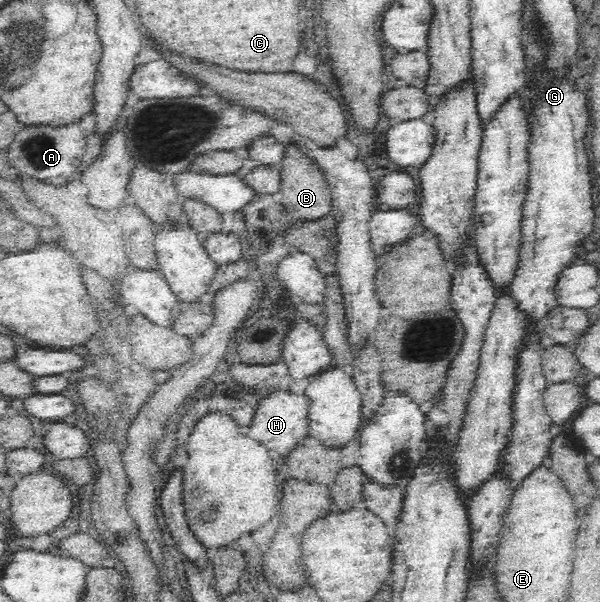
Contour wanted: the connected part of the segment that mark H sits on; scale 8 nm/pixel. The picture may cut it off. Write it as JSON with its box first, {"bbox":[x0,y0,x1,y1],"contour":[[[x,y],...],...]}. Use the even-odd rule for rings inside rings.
{"bbox":[245,390,311,457],"contour":[[[284,390],[263,396],[260,398],[252,424],[248,427],[245,435],[258,440],[266,448],[275,451],[277,457],[285,457],[308,434],[310,403],[311,400],[303,393],[292,393]]]}

